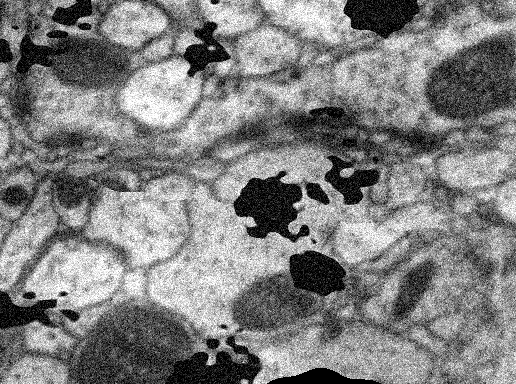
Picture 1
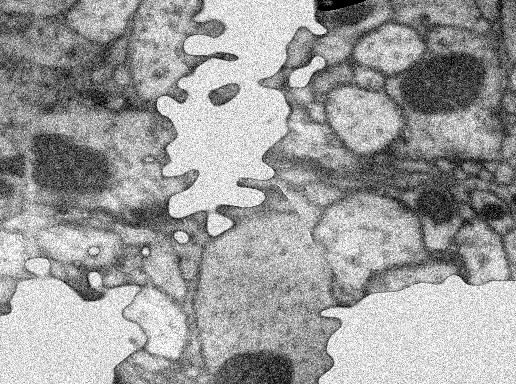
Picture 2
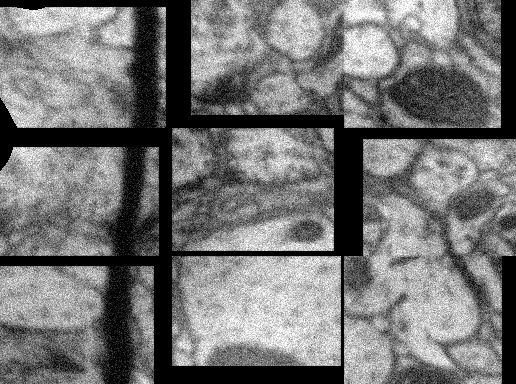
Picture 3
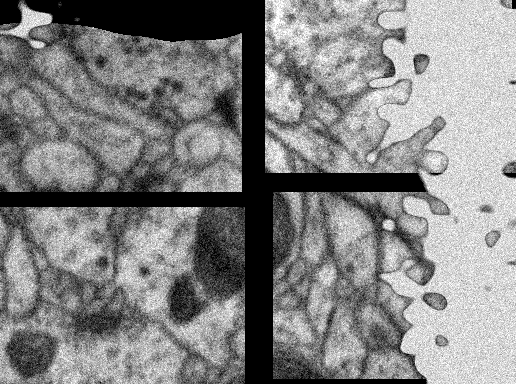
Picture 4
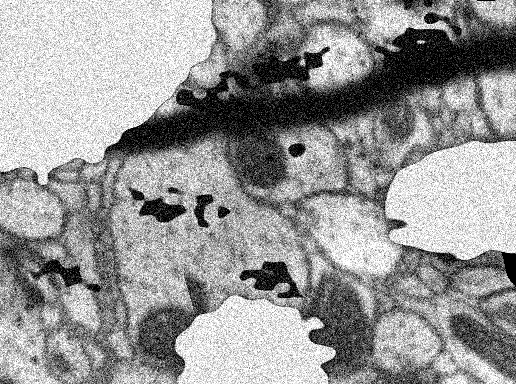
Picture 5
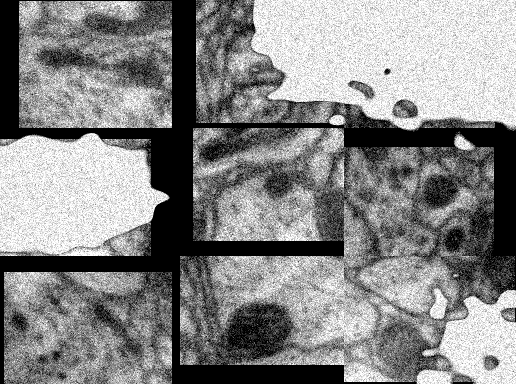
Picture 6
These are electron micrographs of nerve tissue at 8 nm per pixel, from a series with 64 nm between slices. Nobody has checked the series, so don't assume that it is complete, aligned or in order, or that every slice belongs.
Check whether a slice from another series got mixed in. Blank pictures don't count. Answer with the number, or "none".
4

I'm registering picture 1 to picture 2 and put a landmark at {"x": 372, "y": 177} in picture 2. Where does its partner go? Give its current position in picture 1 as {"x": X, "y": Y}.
{"x": 165, "y": 156}

